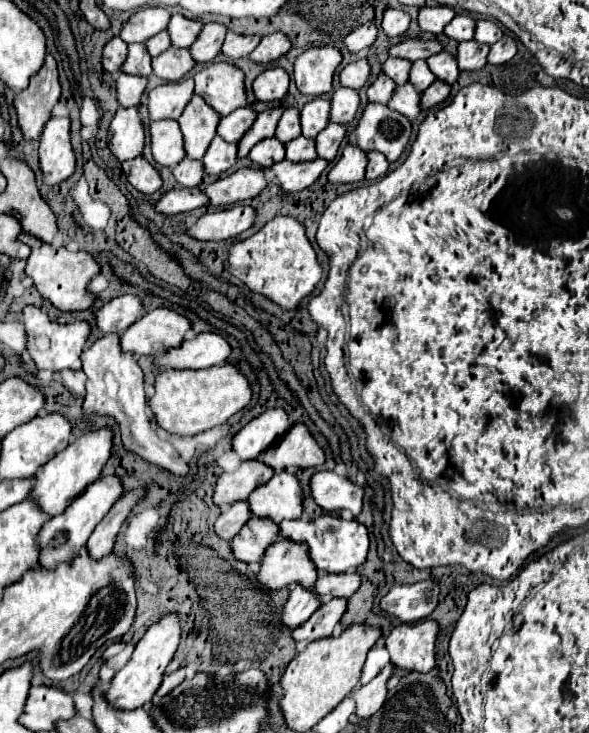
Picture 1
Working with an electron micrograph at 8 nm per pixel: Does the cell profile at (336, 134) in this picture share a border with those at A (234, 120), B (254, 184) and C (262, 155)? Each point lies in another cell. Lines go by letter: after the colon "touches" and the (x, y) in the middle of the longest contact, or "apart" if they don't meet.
A: apart
B: apart
C: apart

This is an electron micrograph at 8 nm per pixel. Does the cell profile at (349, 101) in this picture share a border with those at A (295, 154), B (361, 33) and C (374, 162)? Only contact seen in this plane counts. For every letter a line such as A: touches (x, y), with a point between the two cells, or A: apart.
A: apart
B: apart
C: apart

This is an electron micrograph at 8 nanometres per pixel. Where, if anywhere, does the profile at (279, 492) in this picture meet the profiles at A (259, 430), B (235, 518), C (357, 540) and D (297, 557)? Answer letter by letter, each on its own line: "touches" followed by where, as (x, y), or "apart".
A: apart
B: touches (248, 509)
C: touches (289, 519)
D: apart

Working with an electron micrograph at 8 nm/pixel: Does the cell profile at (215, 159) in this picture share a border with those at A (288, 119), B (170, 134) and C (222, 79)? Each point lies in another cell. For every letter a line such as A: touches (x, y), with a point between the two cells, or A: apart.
A: apart
B: apart
C: apart

